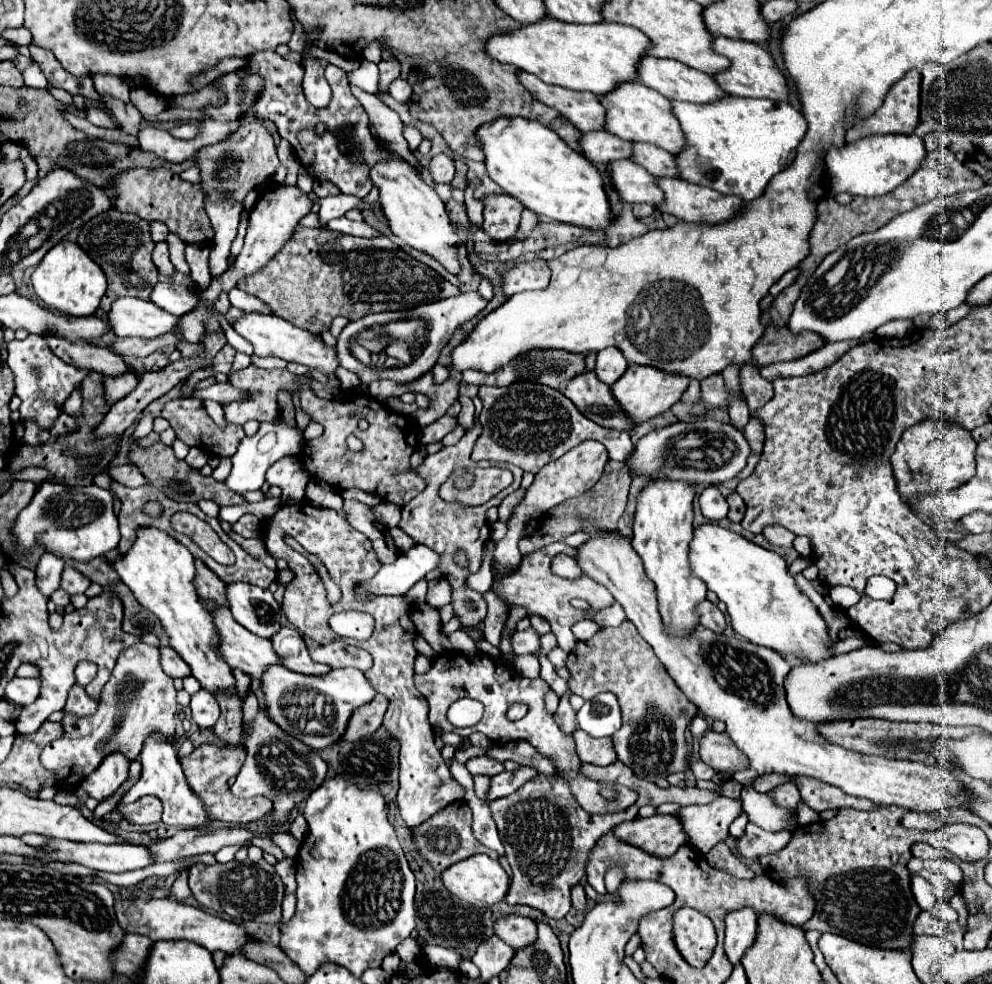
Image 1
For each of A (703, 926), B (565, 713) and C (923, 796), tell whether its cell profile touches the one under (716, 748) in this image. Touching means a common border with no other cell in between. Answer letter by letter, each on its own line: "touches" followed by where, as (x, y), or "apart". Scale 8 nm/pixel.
A: apart
B: apart
C: touches (739, 751)

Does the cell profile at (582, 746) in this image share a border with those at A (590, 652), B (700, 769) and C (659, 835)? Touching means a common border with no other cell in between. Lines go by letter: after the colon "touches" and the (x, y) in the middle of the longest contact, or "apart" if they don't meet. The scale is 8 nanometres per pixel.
A: touches (614, 748)
B: apart
C: apart

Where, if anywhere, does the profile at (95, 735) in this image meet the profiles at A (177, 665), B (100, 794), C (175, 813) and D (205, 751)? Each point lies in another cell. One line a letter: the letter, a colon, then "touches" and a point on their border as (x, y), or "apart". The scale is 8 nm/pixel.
A: touches (161, 666)
B: touches (103, 760)
C: touches (147, 738)
D: apart

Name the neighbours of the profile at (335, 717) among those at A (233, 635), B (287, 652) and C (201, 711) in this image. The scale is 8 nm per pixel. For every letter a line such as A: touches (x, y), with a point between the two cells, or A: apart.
A: touches (268, 669)
B: touches (304, 673)
C: apart

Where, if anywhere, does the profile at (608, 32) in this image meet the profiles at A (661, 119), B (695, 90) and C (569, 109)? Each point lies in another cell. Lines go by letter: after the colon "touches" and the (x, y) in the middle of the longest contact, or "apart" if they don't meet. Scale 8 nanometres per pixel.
A: touches (619, 86)
B: touches (638, 66)
C: touches (559, 86)

